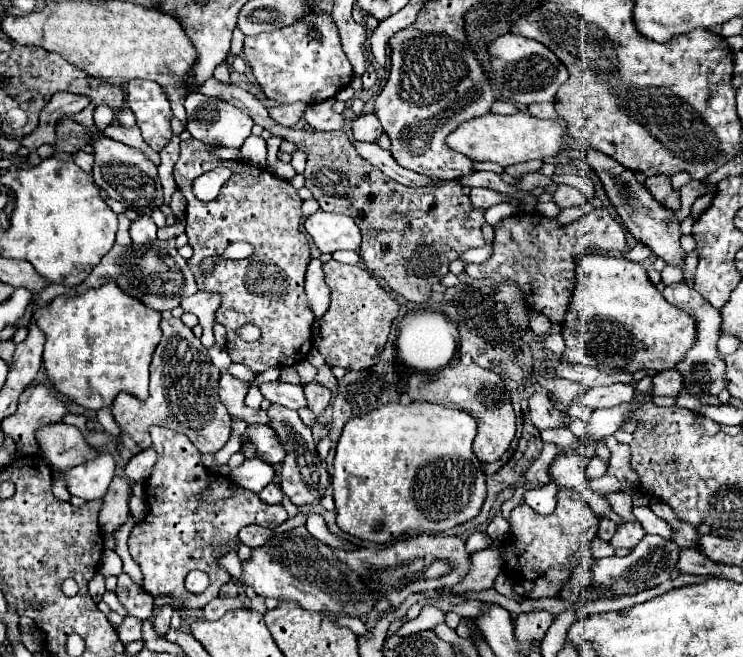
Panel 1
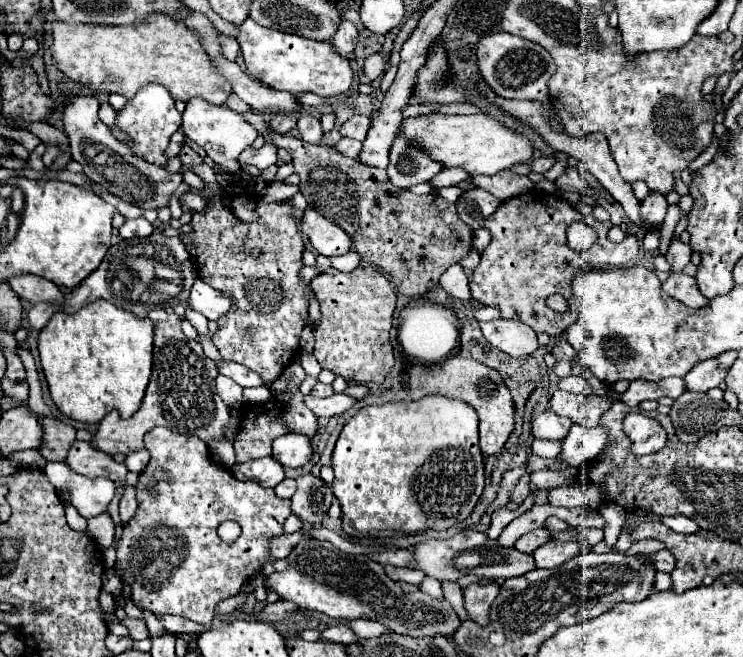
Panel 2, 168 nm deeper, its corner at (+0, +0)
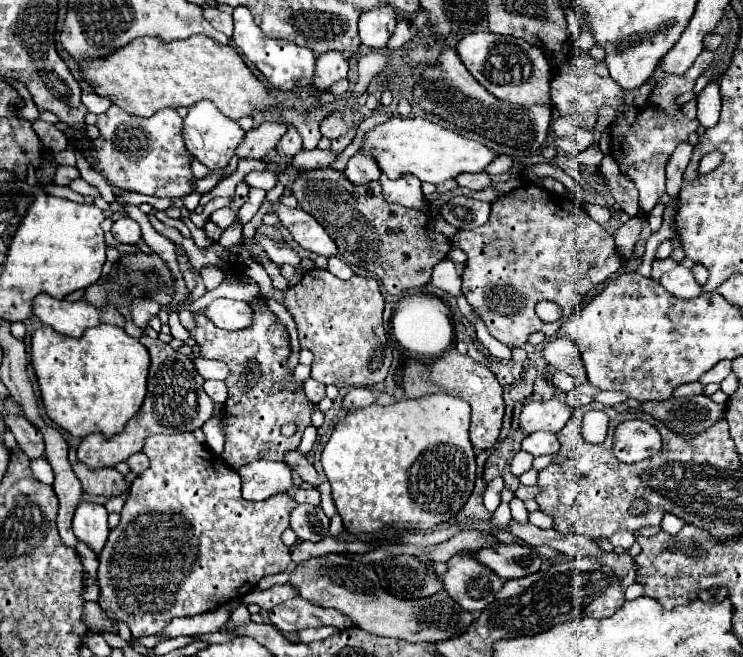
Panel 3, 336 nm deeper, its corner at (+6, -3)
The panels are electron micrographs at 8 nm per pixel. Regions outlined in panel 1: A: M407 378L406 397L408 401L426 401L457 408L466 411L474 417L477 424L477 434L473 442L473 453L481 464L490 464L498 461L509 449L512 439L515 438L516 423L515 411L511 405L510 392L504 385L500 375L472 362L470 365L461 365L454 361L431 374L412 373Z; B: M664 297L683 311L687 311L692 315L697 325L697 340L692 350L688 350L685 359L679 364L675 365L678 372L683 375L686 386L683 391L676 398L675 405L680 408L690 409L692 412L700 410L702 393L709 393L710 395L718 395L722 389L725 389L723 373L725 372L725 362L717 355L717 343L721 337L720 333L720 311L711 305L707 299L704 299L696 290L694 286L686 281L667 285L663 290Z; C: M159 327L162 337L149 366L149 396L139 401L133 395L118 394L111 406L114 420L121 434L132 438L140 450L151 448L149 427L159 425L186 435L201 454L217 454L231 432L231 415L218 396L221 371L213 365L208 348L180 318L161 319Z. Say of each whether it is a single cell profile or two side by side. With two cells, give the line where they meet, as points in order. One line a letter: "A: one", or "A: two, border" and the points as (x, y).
A: one
B: one
C: one

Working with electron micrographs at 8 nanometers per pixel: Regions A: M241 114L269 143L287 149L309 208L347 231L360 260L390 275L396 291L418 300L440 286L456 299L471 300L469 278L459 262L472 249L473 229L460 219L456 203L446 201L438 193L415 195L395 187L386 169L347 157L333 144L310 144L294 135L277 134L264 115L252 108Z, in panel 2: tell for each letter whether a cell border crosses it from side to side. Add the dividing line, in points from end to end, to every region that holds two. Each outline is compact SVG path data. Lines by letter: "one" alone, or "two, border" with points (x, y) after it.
A: two, border (458, 264), (452, 264), (439, 277), (439, 285)

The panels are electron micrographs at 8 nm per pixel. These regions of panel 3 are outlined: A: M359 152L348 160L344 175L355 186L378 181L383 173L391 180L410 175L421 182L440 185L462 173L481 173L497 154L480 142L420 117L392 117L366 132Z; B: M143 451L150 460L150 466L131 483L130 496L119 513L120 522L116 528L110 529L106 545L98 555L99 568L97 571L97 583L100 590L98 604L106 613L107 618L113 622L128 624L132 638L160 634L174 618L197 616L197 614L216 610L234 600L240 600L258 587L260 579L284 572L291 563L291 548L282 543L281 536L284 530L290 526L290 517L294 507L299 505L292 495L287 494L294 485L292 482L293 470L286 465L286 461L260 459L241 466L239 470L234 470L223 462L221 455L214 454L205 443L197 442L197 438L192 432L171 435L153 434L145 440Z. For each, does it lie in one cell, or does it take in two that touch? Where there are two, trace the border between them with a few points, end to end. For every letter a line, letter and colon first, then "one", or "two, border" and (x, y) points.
A: two, border (358, 152), (368, 153), (376, 162), (377, 167), (383, 172)
B: two, border (237, 470), (240, 479), (240, 494), (249, 501), (265, 499), (275, 493), (286, 493)

